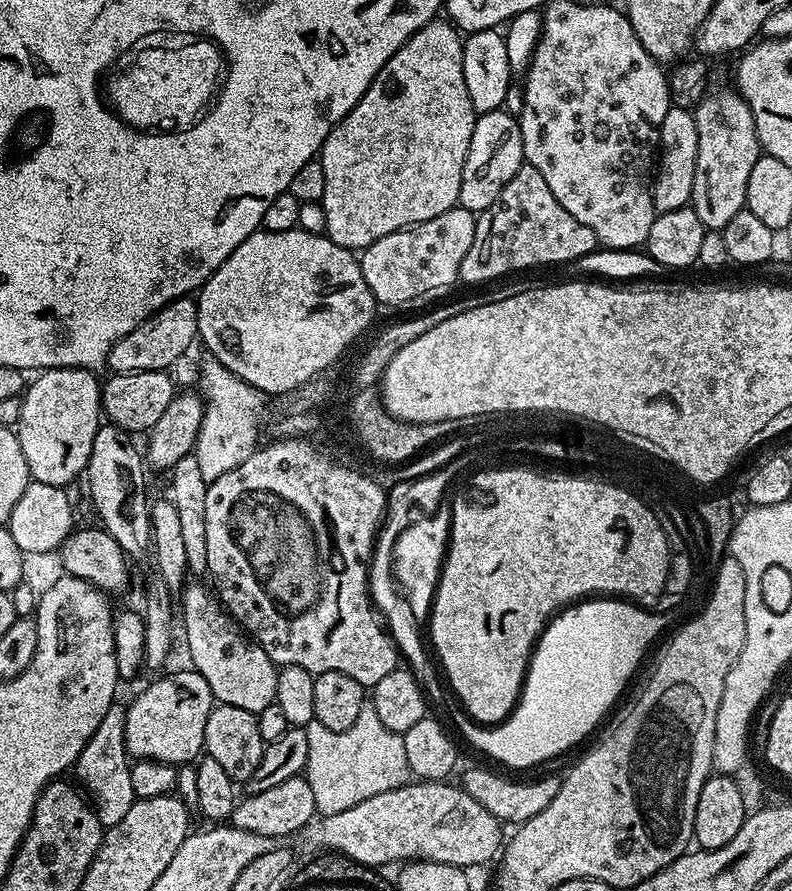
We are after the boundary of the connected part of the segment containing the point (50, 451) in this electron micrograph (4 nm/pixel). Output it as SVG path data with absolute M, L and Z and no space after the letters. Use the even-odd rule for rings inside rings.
M49 368L41 371L39 375L37 375L40 377L38 377L37 380L33 379L28 387L24 389L22 397L22 414L18 418L14 431L18 438L18 442L22 446L22 454L26 454L26 466L28 467L29 477L31 477L32 480L46 482L50 486L64 488L65 486L68 486L68 483L70 483L76 475L80 476L81 473L85 471L85 468L88 465L88 459L90 458L91 447L94 445L94 436L102 425L102 405L100 402L102 384L99 379L96 381L96 375L97 373L95 371L87 368Z

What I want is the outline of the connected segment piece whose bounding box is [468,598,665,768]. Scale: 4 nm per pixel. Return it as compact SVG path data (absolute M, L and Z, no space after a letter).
M588 598L575 606L565 607L545 627L532 653L528 675L524 678L520 699L511 716L495 726L472 726L476 728L469 730L469 742L512 768L532 768L543 760L562 755L567 748L586 739L599 726L600 719L611 710L612 703L623 694L648 643L664 628L663 615L652 610L643 612L640 608L643 607L620 598Z

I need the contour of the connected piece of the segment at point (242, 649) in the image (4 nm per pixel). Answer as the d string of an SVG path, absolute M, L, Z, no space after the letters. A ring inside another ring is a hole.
M198 582L192 583L183 589L180 596L180 626L184 628L191 667L206 679L213 699L255 713L275 703L277 665L260 644L244 632L209 589L207 591Z

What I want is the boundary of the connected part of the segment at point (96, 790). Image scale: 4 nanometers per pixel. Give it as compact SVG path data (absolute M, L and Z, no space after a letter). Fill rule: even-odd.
M120 702L112 704L74 765L74 772L77 772L78 778L83 784L81 787L91 800L100 824L105 828L117 825L136 799L130 777L132 764L125 746L126 712L127 707L123 703L121 705Z

